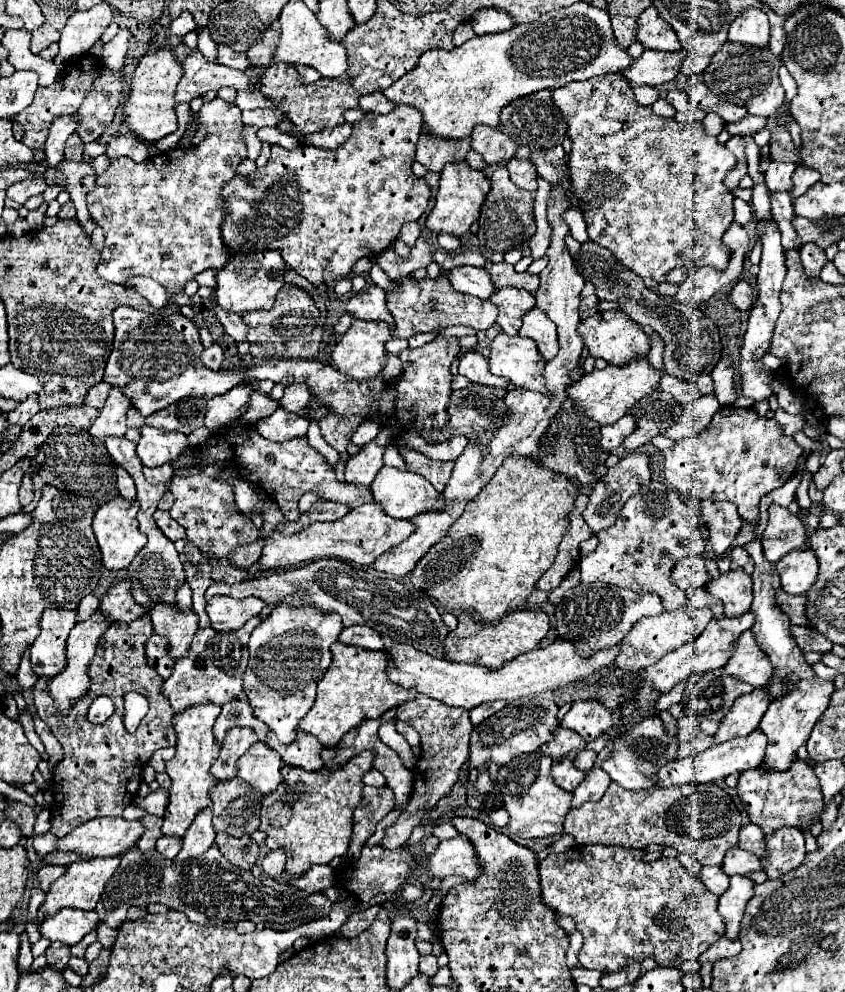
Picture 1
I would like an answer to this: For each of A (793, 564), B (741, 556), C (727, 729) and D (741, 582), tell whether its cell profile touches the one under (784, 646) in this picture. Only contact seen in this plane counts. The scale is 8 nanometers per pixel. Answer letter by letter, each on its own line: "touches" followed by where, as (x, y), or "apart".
A: touches (777, 574)
B: touches (752, 560)
C: touches (766, 695)
D: touches (752, 592)

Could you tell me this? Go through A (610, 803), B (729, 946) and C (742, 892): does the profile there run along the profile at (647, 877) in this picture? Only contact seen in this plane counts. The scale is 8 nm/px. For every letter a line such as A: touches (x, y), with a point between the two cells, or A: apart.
A: touches (610, 844)
B: touches (710, 944)
C: touches (720, 915)

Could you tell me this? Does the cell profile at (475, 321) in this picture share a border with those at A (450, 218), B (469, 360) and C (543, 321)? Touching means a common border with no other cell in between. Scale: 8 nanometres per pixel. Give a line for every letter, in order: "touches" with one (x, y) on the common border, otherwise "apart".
A: apart
B: apart
C: apart

